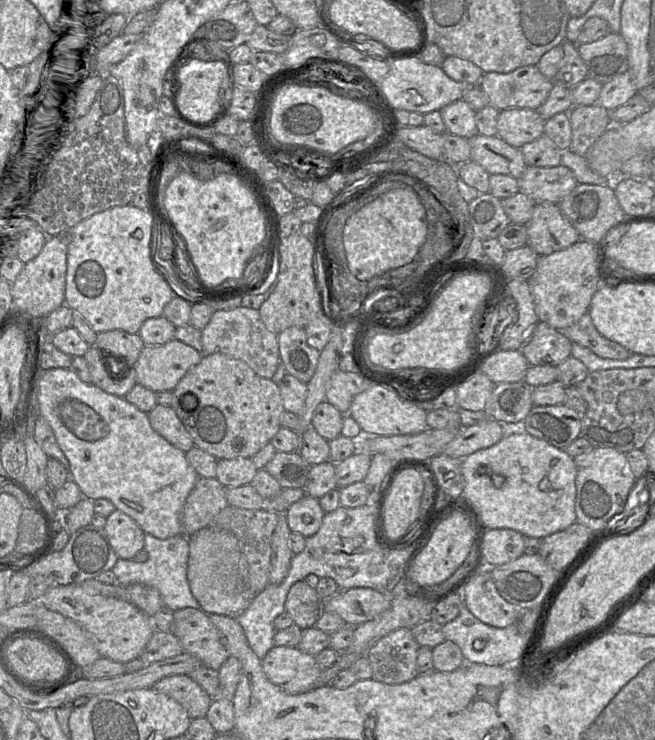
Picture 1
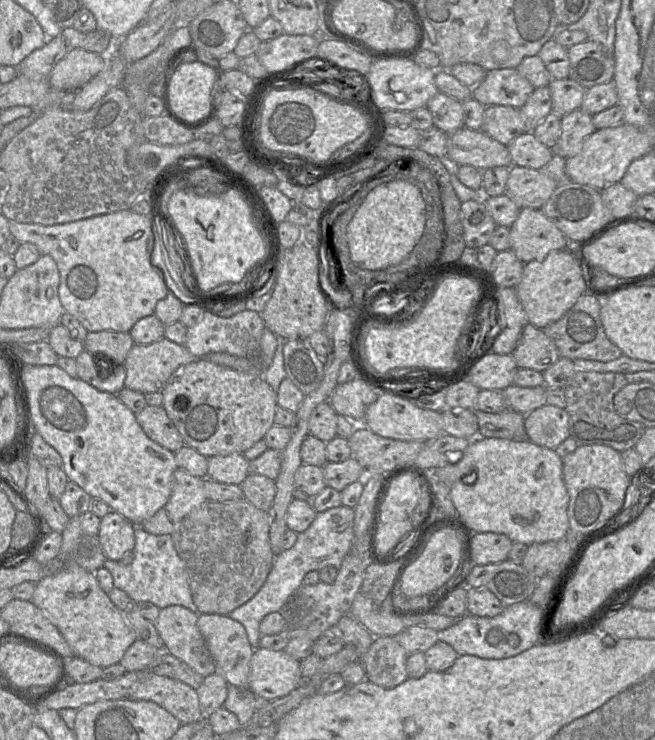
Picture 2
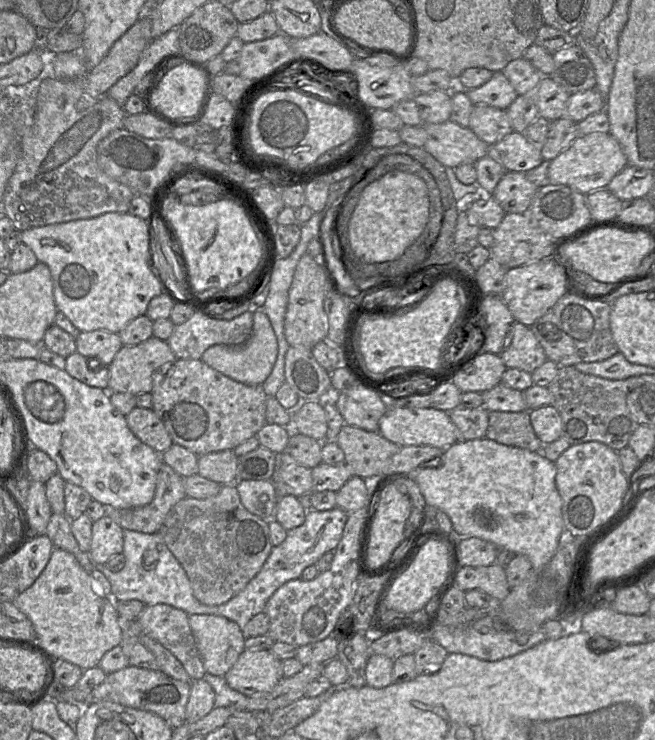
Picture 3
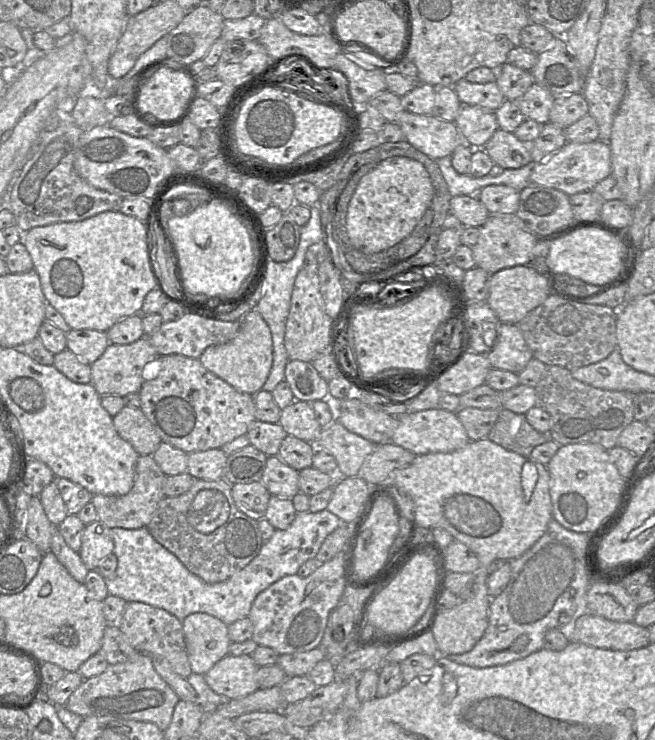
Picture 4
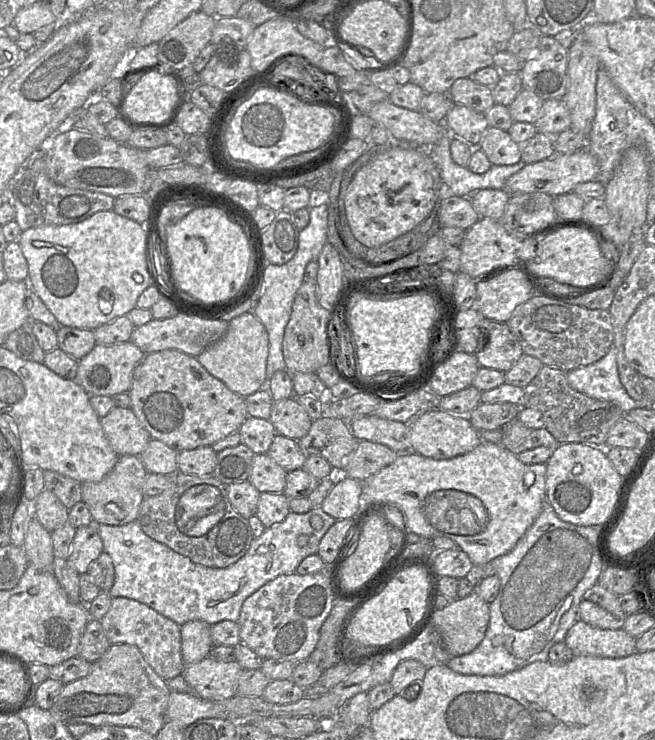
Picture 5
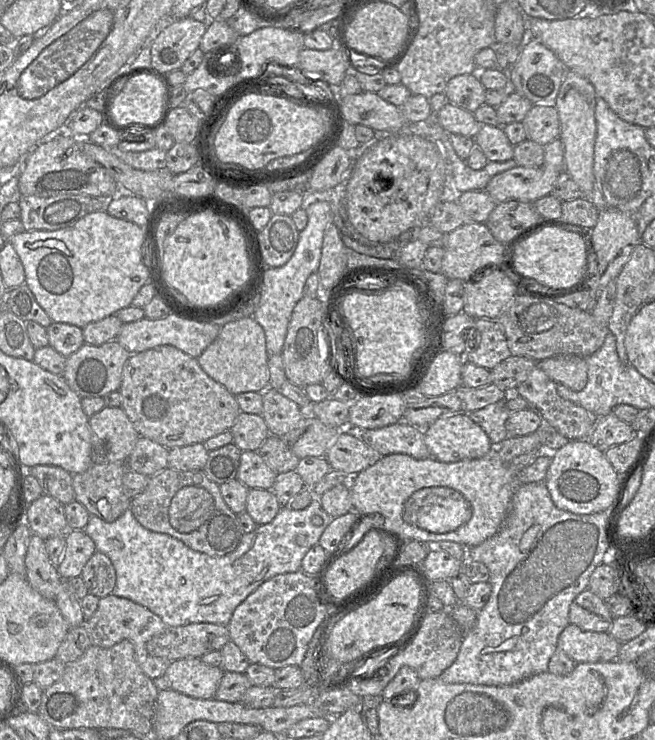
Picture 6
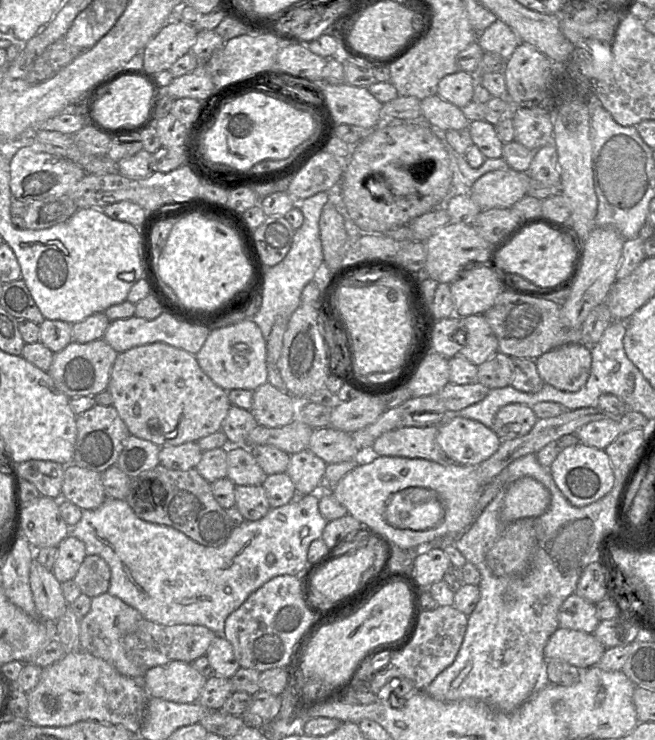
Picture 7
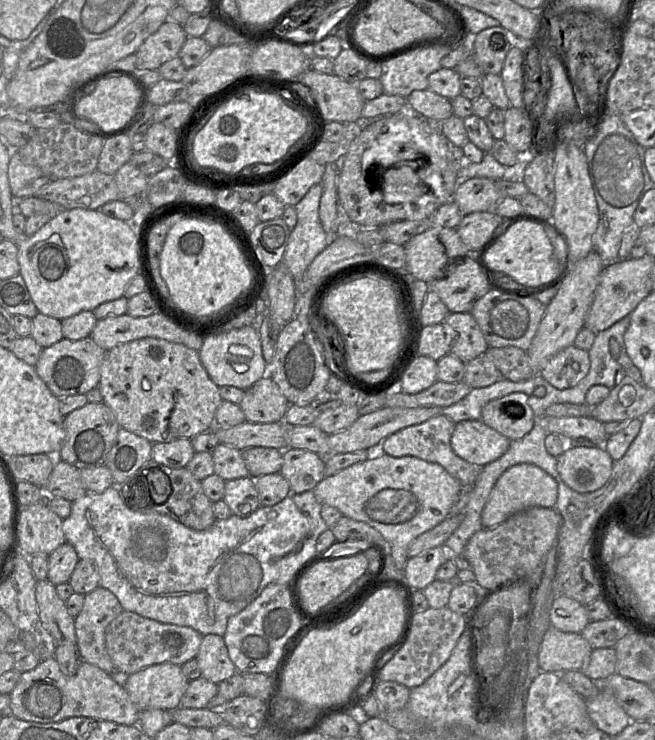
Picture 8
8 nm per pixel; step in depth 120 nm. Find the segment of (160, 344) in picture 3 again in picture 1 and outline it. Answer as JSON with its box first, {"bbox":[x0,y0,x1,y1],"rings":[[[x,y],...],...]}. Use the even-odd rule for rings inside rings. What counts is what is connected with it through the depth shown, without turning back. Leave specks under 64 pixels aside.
{"bbox":[134,338,202,392],"rings":[[[176,338],[161,345],[145,345],[134,365],[136,381],[154,392],[172,391],[202,356],[200,351]]]}

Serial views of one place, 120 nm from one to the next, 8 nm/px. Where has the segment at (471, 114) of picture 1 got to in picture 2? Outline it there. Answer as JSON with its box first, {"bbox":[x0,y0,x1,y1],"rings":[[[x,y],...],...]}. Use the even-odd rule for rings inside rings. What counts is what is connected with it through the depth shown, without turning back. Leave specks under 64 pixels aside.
{"bbox":[426,92,464,134],"rings":[[[438,92],[426,106],[433,116],[434,127],[452,134],[464,126],[462,102]]]}

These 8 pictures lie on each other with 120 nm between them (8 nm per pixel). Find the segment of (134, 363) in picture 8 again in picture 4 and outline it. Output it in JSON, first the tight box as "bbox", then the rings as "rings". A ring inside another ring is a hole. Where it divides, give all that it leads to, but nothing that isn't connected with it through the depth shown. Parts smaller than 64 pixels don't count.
{"bbox":[141,355,255,453],"rings":[[[159,355],[143,369],[141,410],[162,442],[186,453],[221,448],[246,434],[255,418],[254,395],[239,391],[207,370],[199,358]]]}

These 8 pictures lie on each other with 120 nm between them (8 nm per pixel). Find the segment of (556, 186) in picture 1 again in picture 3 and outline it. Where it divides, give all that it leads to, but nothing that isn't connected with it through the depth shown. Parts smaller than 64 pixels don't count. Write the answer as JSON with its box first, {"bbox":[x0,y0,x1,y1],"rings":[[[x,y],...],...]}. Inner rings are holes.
{"bbox":[491,171,539,213],"rings":[[[506,171],[491,194],[506,213],[525,213],[539,188],[525,173]]]}

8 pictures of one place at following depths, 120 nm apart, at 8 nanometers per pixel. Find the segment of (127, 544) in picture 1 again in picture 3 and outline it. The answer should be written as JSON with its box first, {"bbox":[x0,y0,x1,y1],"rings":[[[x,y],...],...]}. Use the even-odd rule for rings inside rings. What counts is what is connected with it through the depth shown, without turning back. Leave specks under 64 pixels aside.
{"bbox":[89,515,123,564],"rings":[[[104,515],[93,522],[89,555],[94,564],[105,564],[123,551],[123,528],[110,516]]]}

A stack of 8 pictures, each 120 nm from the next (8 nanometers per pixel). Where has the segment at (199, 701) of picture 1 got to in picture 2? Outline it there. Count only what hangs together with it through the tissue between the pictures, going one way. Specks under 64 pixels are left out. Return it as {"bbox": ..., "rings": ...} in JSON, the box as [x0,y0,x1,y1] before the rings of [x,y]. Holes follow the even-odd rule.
{"bbox":[128,670,203,724],"rings":[[[150,670],[145,680],[140,682],[128,698],[153,701],[177,718],[181,724],[193,723],[203,718],[194,688]]]}

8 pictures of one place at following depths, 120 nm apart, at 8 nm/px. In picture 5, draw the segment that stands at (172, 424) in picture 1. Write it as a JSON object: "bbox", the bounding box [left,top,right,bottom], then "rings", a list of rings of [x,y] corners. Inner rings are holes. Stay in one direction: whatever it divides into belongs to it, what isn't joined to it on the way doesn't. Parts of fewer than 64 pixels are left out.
{"bbox":[101,408,152,456],"rings":[[[113,408],[101,418],[105,436],[118,456],[140,455],[152,439],[131,408]]]}

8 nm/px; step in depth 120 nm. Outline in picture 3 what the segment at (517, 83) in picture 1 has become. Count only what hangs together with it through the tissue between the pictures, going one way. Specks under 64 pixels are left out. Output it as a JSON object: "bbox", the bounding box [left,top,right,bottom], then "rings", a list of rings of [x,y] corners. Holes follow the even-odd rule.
{"bbox":[466,71,518,110],"rings":[[[502,71],[493,72],[488,82],[466,93],[474,105],[490,105],[503,110],[507,110],[518,96]]]}

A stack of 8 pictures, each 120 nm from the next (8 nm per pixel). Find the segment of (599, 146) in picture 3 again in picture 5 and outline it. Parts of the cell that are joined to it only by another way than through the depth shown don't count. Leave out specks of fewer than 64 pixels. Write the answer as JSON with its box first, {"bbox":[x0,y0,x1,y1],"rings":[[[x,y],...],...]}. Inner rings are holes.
{"bbox":[505,148,599,197],"rings":[[[588,148],[571,154],[554,154],[553,157],[525,164],[525,166],[508,178],[505,190],[510,194],[543,192],[552,197],[573,191],[579,183],[595,180],[598,176],[599,163]]]}

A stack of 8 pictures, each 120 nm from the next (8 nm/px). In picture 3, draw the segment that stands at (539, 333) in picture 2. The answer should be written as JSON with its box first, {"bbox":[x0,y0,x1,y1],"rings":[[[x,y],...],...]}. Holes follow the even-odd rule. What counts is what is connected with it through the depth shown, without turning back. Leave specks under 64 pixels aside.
{"bbox":[499,321,547,373],"rings":[[[514,321],[509,330],[509,340],[499,354],[506,368],[517,368],[532,373],[547,356],[530,327]]]}

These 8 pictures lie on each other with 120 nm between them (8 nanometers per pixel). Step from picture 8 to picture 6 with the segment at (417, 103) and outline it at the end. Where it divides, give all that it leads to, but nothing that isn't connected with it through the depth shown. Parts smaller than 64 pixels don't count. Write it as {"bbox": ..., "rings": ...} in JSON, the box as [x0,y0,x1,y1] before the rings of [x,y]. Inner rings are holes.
{"bbox":[437,101,481,138],"rings":[[[448,101],[438,111],[437,116],[440,125],[450,135],[475,138],[481,127],[472,112]]]}

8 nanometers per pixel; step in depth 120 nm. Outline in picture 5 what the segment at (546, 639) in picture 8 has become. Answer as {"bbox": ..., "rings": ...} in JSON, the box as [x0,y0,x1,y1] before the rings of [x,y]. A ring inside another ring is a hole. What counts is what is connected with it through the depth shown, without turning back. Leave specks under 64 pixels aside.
{"bbox":[564,619,637,658],"rings":[[[580,619],[568,630],[564,642],[574,656],[622,658],[637,652],[636,638],[622,628],[600,629]]]}

